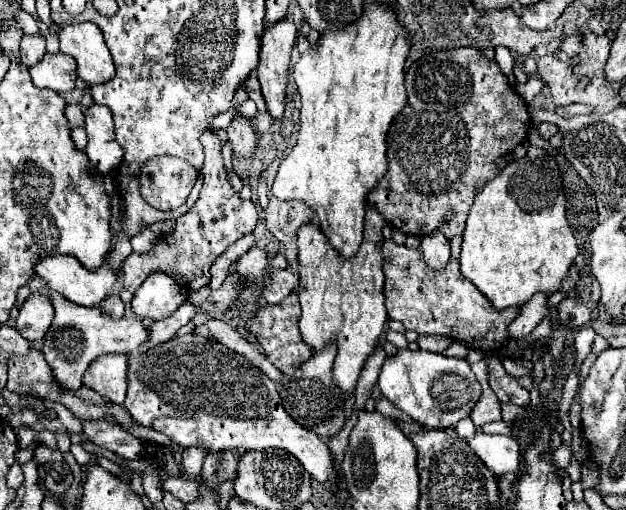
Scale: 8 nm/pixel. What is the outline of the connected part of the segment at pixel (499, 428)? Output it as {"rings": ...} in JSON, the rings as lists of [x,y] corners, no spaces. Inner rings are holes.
{"rings":[[[499,420],[499,422],[489,422],[489,424],[485,424],[481,430],[487,432],[487,434],[505,434],[505,436],[513,436],[513,428],[507,426],[507,422],[503,422],[503,420]]]}

